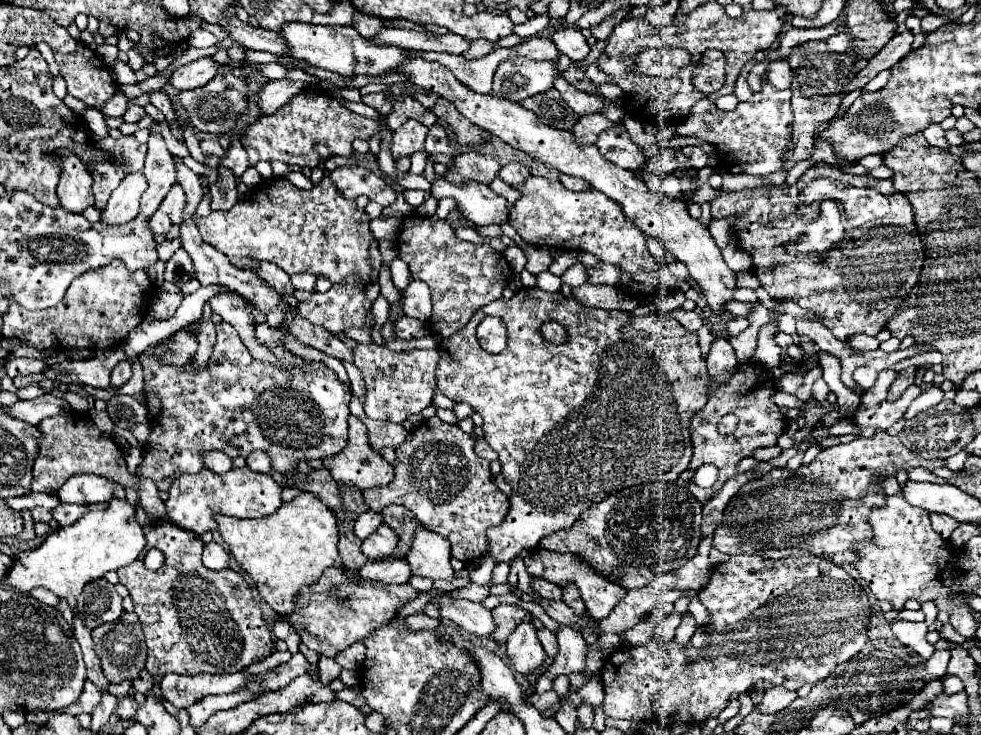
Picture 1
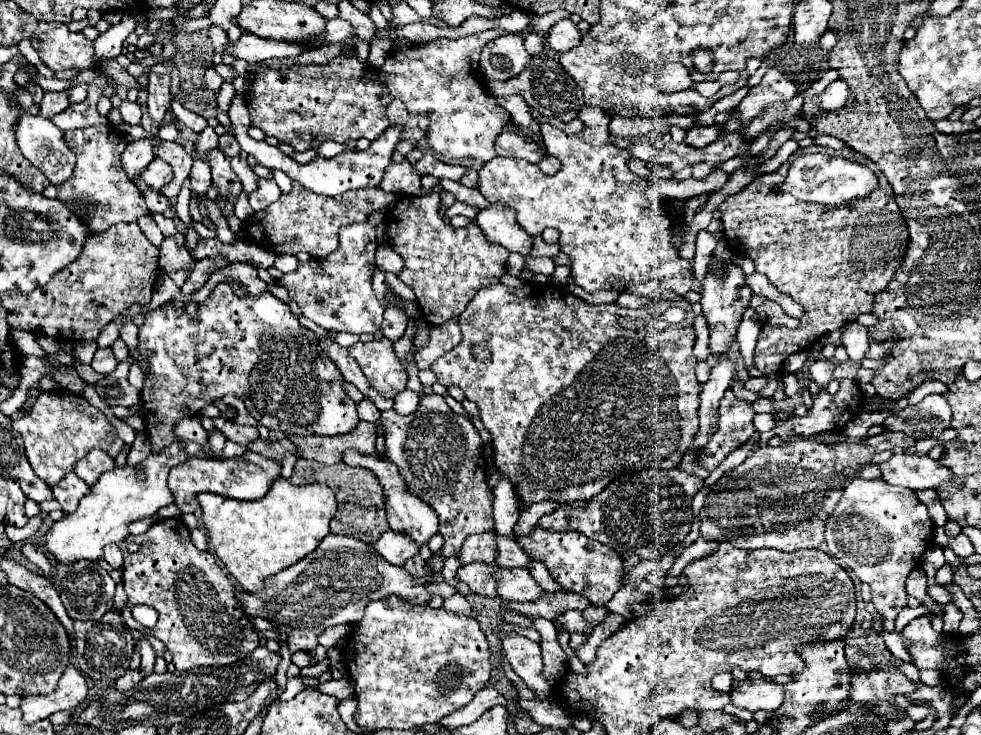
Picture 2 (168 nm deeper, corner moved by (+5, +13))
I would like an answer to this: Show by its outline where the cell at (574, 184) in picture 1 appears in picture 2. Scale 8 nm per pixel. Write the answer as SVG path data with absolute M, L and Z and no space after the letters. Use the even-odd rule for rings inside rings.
M544 156L544 160L540 160L538 166L540 166L540 170L546 172L546 174L556 174L556 172L562 168L560 160L556 160L554 156Z

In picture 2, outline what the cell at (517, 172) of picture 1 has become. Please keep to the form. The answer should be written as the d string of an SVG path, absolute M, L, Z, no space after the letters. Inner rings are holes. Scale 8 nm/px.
M506 130L496 138L496 154L506 158L522 158L532 164L538 164L544 158L544 152L540 144L534 142L534 138L514 130Z

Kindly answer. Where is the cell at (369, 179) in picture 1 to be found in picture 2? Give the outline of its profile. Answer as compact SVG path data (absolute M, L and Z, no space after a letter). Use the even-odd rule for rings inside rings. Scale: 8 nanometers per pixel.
M234 98L228 116L230 116L232 128L234 128L234 136L236 136L238 144L240 144L240 148L246 154L252 154L262 166L266 166L266 168L278 168L288 178L300 182L304 188L308 188L308 190L312 190L316 194L324 194L324 196L340 196L340 194L344 194L348 190L356 190L356 188L376 188L380 184L386 168L392 164L392 152L394 152L396 144L402 140L402 130L404 130L402 124L390 126L382 136L378 136L370 144L368 150L362 150L362 152L346 152L346 154L338 154L338 156L333 158L316 158L314 162L302 166L294 158L286 156L280 148L274 148L274 146L270 146L266 142L258 142L258 140L254 140L248 134L250 116L248 116L248 110L246 110L244 100Z

